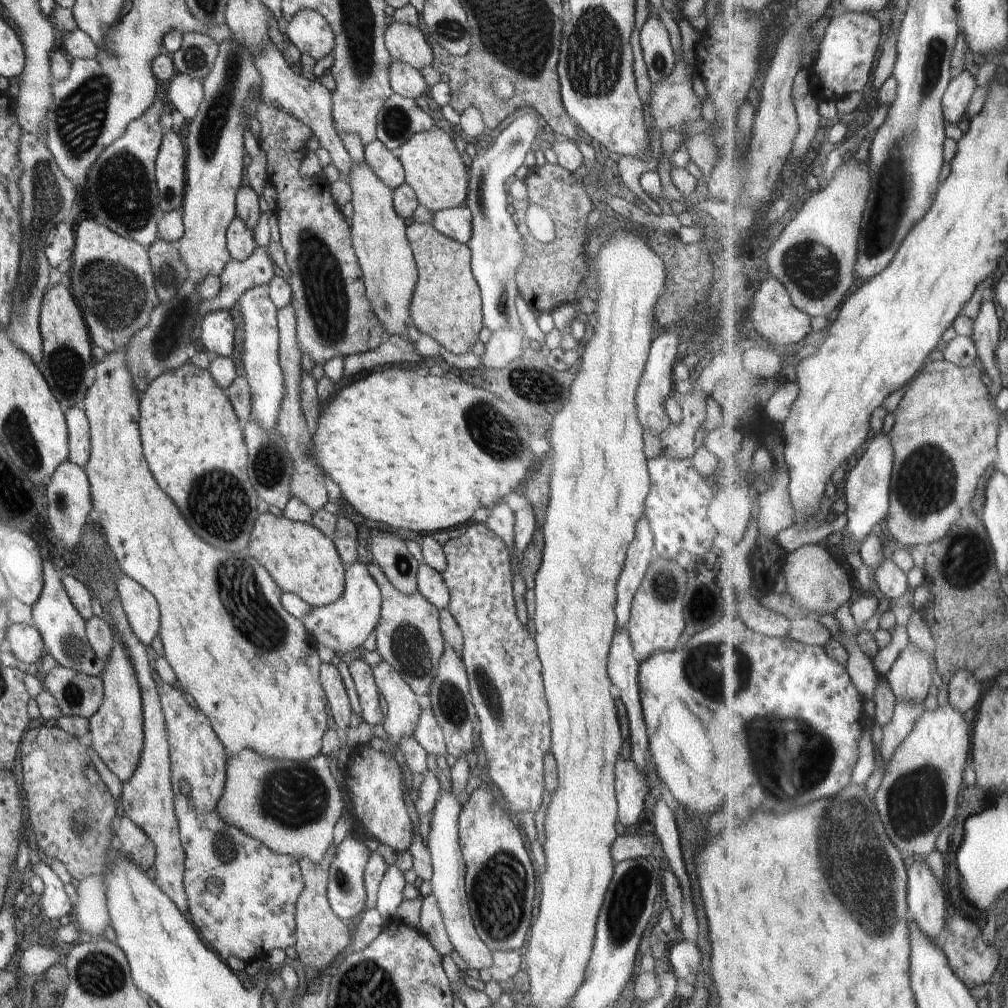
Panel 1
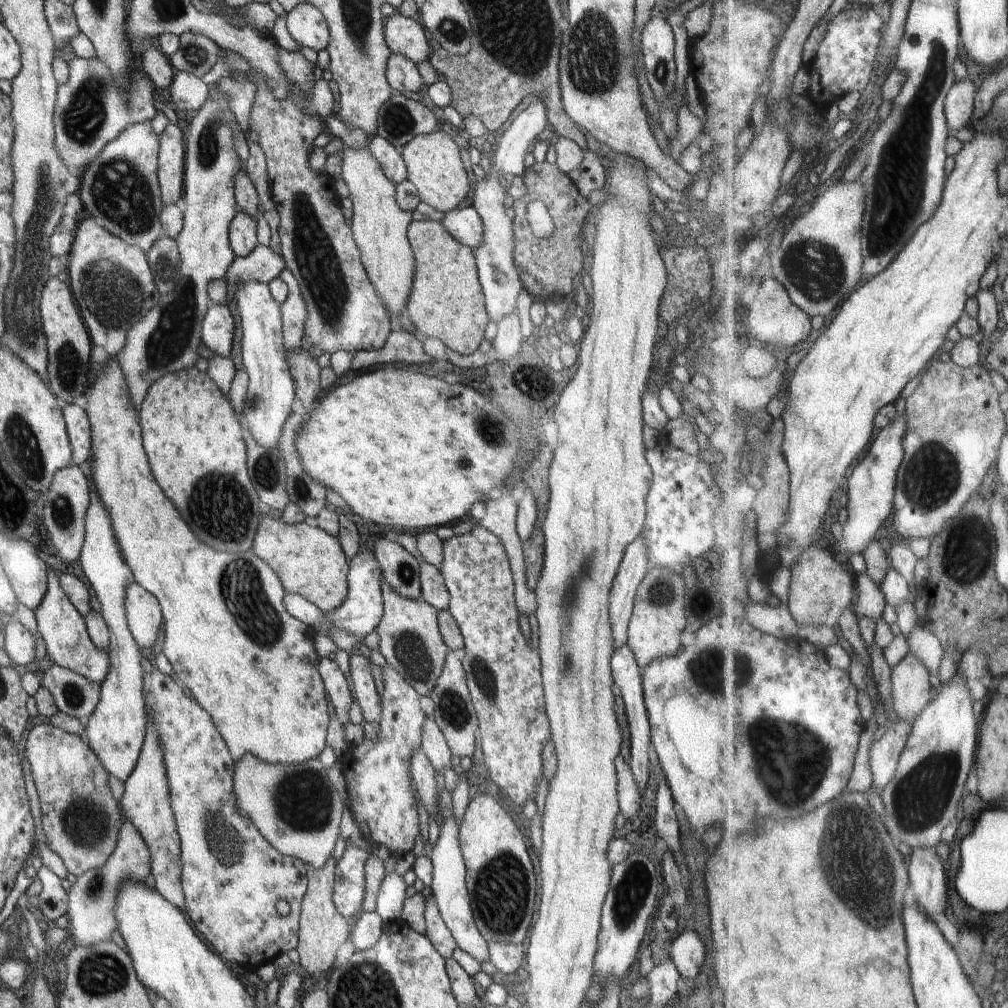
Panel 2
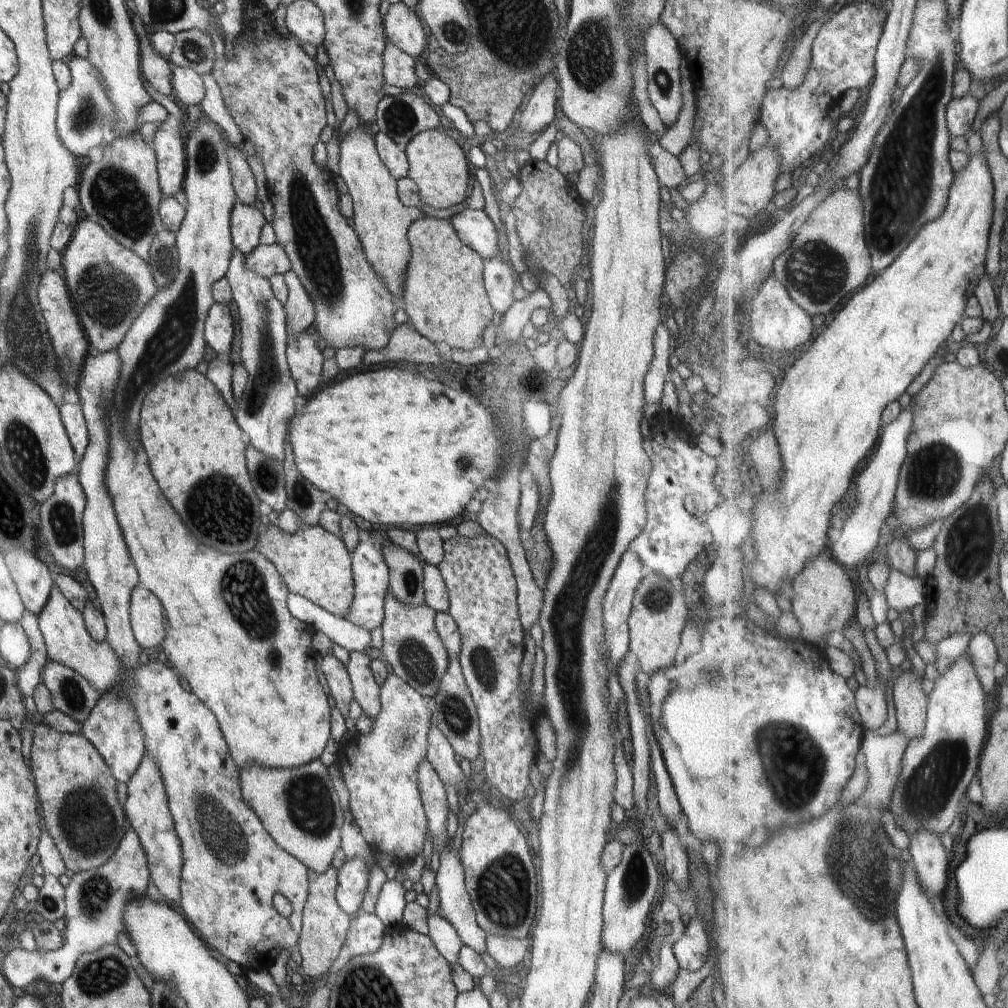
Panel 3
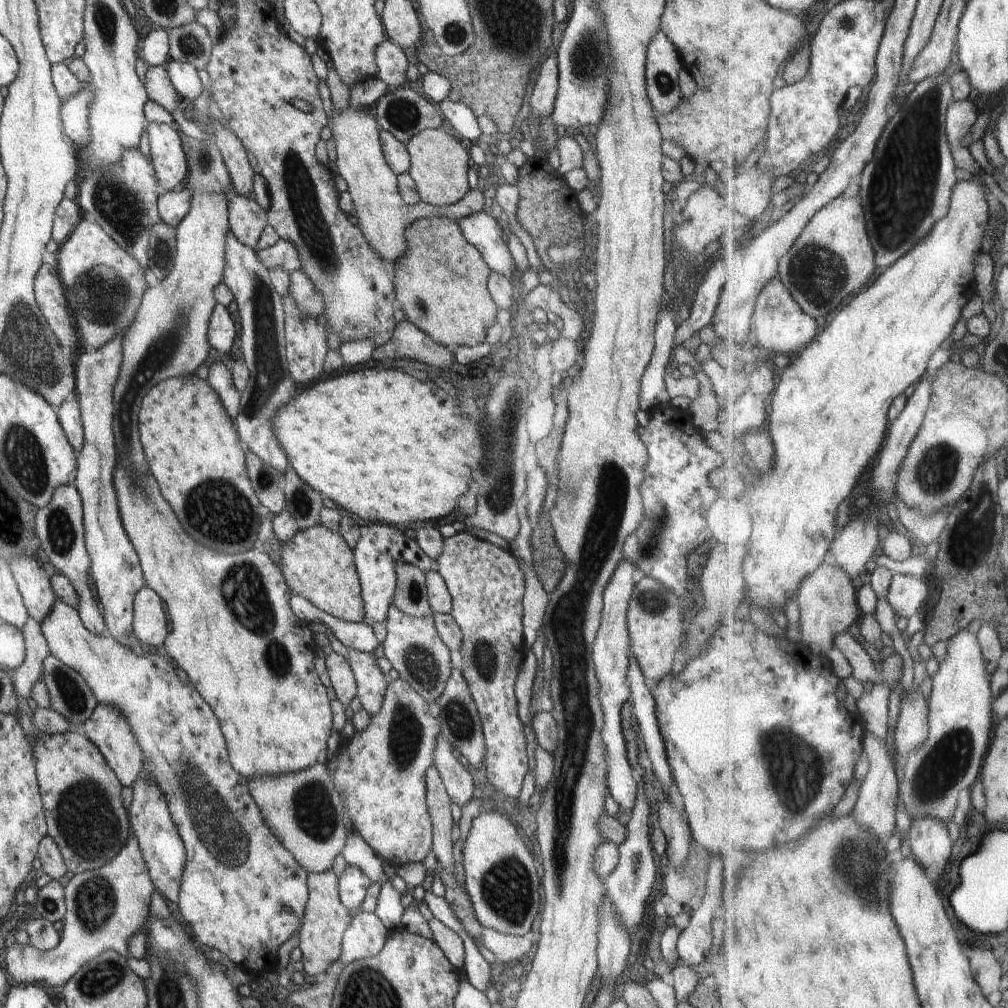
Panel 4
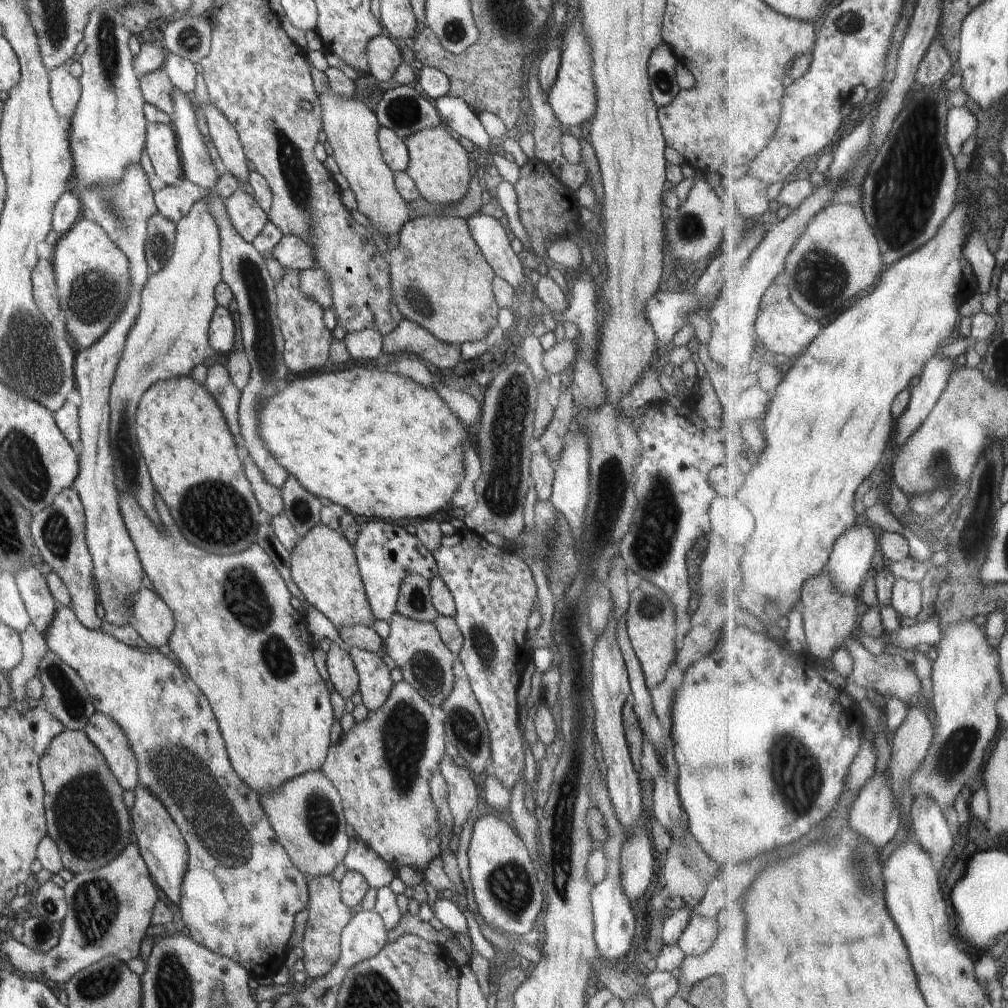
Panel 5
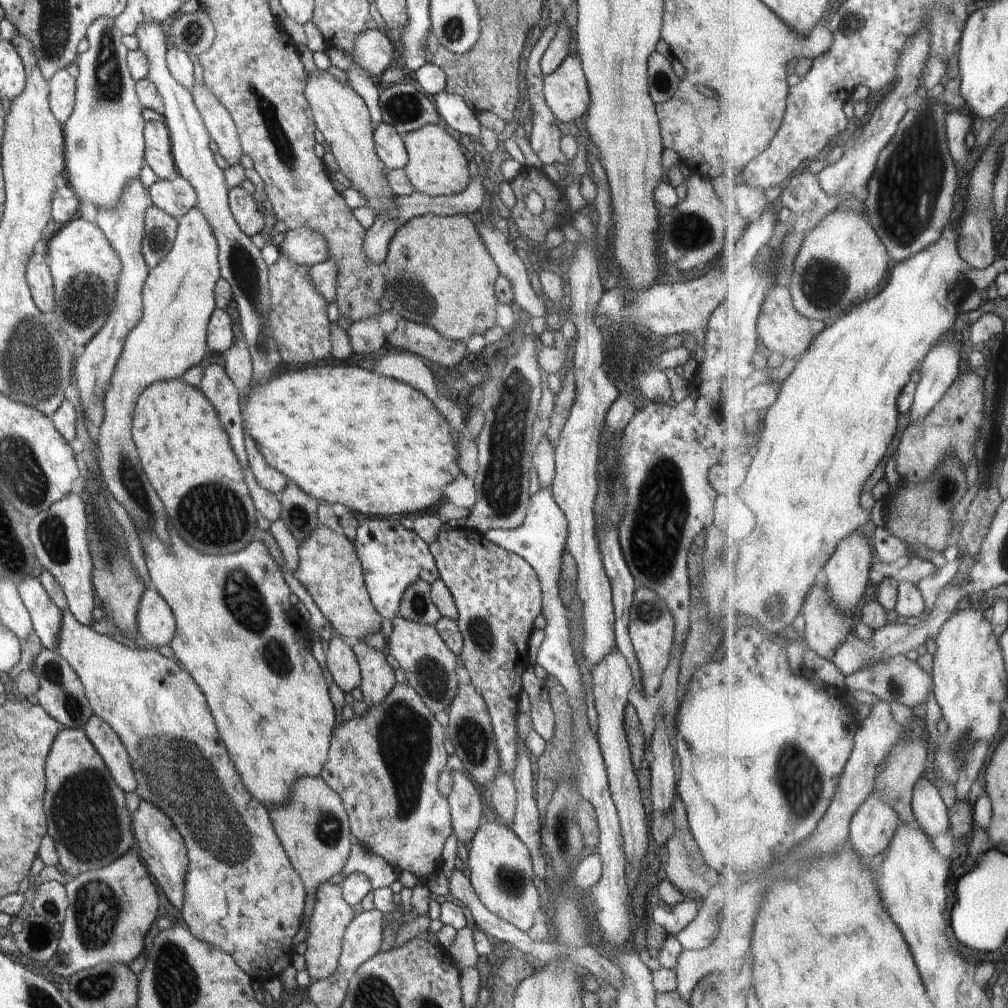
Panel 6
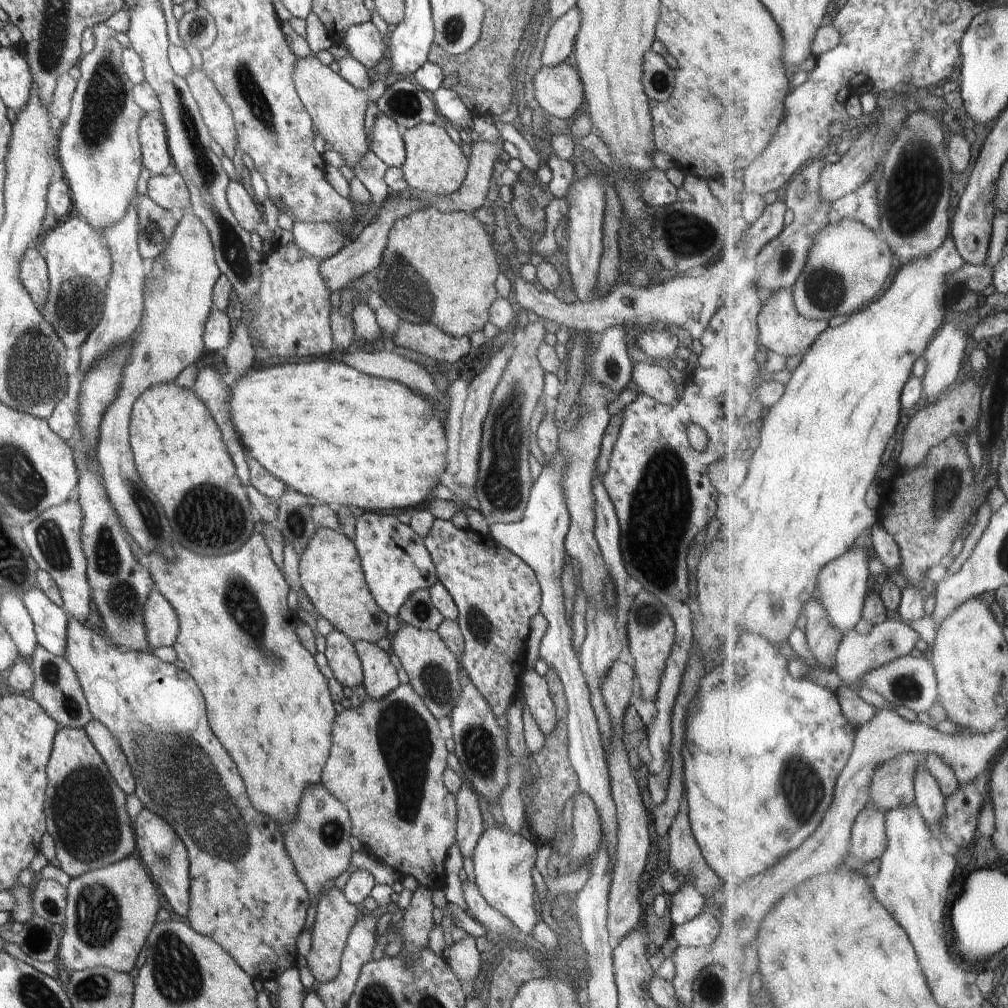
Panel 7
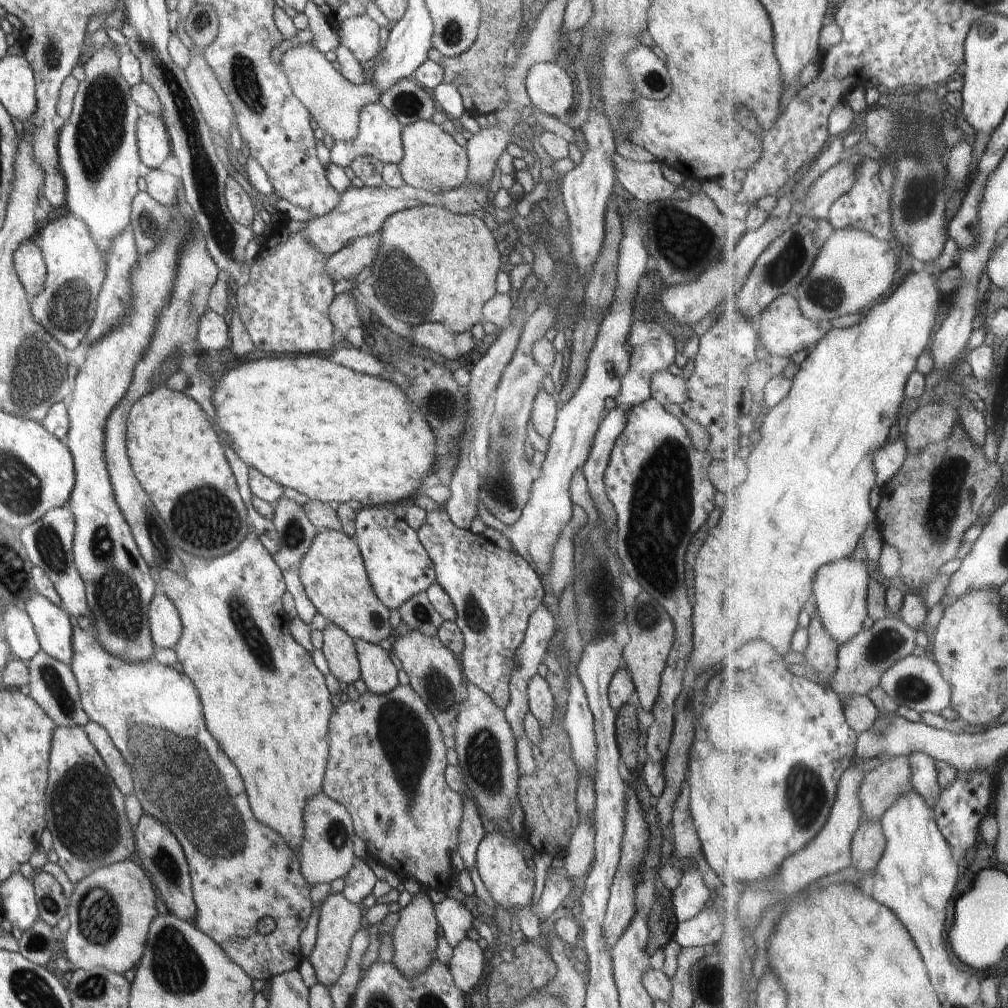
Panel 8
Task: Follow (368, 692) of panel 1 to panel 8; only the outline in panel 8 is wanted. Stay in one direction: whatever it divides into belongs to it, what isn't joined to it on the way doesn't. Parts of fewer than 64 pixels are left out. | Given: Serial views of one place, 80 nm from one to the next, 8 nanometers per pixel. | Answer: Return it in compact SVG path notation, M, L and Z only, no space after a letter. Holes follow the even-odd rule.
M354 639L357 659L361 668L361 678L367 690L375 695L383 695L399 685L396 666L390 659L389 652L379 644Z

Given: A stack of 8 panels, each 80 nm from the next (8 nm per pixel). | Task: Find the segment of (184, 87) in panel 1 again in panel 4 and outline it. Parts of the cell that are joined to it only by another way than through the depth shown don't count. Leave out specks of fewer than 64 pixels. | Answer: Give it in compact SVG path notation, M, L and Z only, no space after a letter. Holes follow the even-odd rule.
M169 58L165 67L180 100L192 102L202 94L203 86L198 71L190 63L181 63Z

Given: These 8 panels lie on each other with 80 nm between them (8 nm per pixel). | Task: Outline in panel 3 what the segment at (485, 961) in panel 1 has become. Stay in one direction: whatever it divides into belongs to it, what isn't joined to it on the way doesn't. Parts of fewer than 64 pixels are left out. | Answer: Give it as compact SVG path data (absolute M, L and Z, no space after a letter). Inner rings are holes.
M450 840L450 844L439 851L440 866L438 866L438 871L435 874L435 885L438 887L440 897L439 908L443 917L458 933L462 944L465 944L465 949L472 950L481 955L487 952L485 943L486 933L478 926L471 898L465 885L465 872L460 859L456 857L452 843L452 840Z

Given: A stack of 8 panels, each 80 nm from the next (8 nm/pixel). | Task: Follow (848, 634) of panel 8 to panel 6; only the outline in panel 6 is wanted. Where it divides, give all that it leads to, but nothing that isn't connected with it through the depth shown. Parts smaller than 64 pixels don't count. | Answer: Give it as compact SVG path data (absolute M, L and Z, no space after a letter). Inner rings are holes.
M858 531L838 545L837 553L825 566L822 579L826 582L835 603L844 614L851 616L856 606L860 604L860 600L862 600L862 596L870 584L874 564L872 544L864 533Z

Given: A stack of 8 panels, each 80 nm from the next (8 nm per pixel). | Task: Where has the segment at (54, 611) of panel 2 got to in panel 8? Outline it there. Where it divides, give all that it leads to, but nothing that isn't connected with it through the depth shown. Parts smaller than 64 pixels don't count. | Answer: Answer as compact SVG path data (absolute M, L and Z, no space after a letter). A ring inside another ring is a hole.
M79 626L73 627L71 634L72 658L71 671L74 673L77 685L79 686L79 693L81 696L81 703L84 712L93 723L99 724L108 732L112 742L116 748L122 753L126 764L131 768L131 775L133 776L133 785L136 798L142 805L143 812L158 819L172 834L178 839L178 842L183 848L186 860L189 864L189 875L191 878L191 887L193 890L193 899L198 912L196 912L196 920L194 924L209 936L222 950L228 955L230 960L233 960L252 980L264 980L267 984L273 976L282 974L283 972L294 970L302 960L302 953L300 951L300 944L298 938L300 933L304 930L308 917L312 912L312 899L310 897L310 885L304 880L299 869L299 862L295 852L287 845L283 836L274 829L271 829L266 823L260 822L252 812L249 805L248 798L246 798L246 790L242 784L242 778L236 770L236 765L222 752L222 748L216 744L214 737L206 730L204 726L204 716L202 716L203 706L199 697L199 692L196 692L196 687L192 684L192 680L187 674L179 673L173 667L162 665L154 658L147 661L138 661L137 663L128 662L121 659L118 655L110 654L96 638L93 633L86 633L85 629ZM182 814L186 818L190 818L190 826L186 826L186 830L182 830L174 818L182 818ZM262 918L270 918L276 928L270 934L262 935L256 927Z

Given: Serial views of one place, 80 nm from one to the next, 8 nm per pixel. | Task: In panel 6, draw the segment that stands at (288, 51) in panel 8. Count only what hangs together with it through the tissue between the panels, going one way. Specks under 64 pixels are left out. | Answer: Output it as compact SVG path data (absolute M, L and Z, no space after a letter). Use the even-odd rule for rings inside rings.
M320 71L317 76L307 74L305 97L308 99L317 129L324 135L326 144L338 163L339 170L346 174L364 198L365 206L376 210L377 215L389 214L392 219L399 216L397 202L387 181L388 169L380 160L375 149L373 122L361 96L349 85L338 82L328 71Z

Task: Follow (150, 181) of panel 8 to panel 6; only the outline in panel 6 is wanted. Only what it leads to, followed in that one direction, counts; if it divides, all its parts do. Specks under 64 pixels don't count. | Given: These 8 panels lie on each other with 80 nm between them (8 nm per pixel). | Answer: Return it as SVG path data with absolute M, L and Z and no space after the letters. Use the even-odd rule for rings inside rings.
M182 176L174 180L159 179L147 189L147 193L153 206L157 206L176 220L197 206L196 191Z

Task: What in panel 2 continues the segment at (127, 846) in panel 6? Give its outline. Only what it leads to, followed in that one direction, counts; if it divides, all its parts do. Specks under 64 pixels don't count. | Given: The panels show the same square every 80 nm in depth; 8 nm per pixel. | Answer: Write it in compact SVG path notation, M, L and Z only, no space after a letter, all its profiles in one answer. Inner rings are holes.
M52 724L37 725L26 732L21 751L25 751L40 799L41 824L47 845L63 860L67 872L77 878L90 869L102 868L116 848L123 817L108 786L108 772L100 759L82 737L60 730Z

